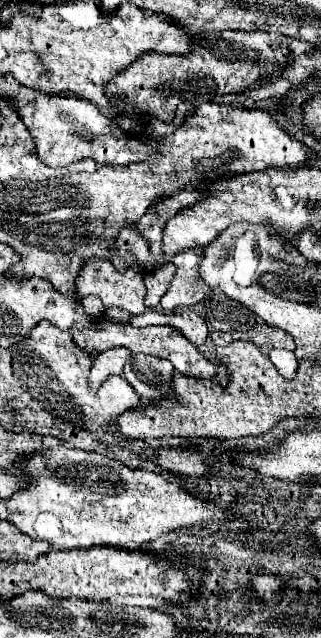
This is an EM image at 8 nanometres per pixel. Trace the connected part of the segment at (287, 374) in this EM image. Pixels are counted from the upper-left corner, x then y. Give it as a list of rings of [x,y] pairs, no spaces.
[[[271,351],[269,359],[275,363],[277,371],[285,377],[285,379],[293,379],[297,373],[297,357],[293,355],[293,351]]]

